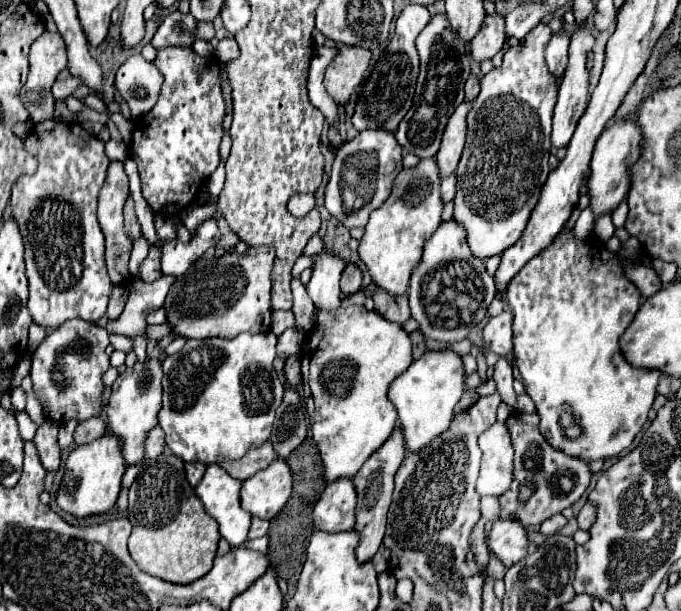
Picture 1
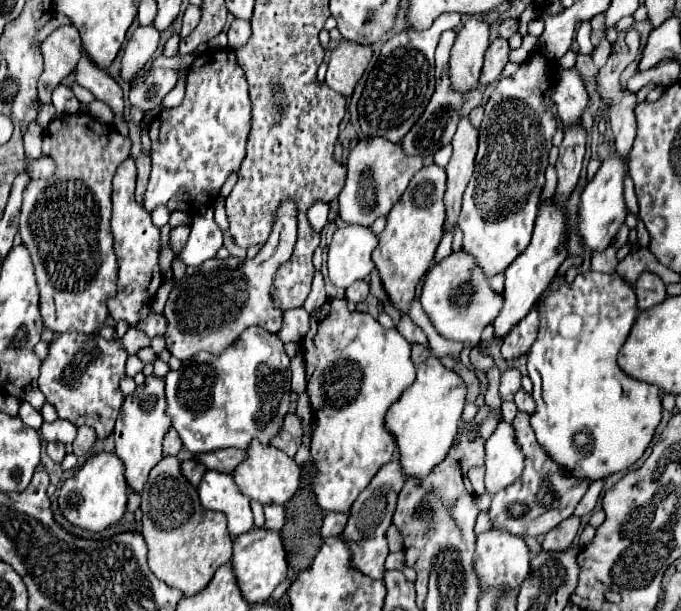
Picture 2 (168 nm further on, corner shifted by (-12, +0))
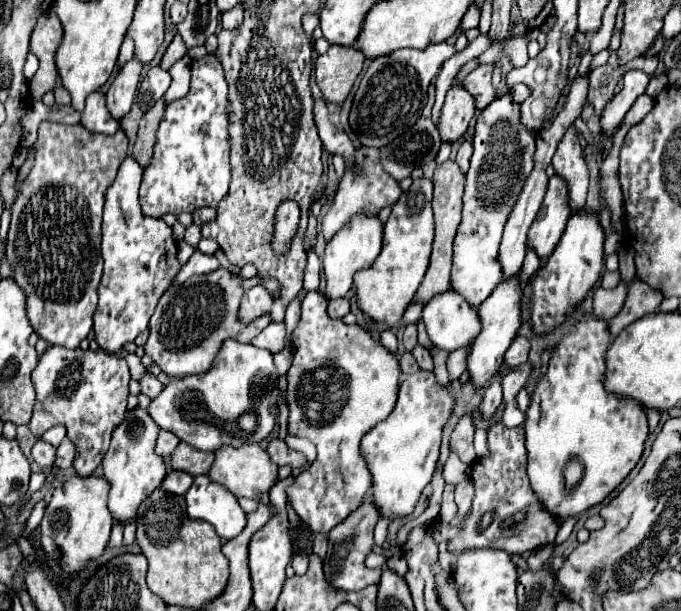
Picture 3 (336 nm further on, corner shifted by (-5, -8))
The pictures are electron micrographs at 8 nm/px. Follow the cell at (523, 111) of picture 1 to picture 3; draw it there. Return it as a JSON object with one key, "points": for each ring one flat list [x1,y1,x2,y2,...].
{"points":[[511,93,495,99,485,111,479,113,473,145,475,151,463,197,463,221,455,237,451,289,463,295,471,307,479,307,503,281,501,265,497,261,503,227,525,179,533,169,535,135,529,135,529,131,521,127,519,105,513,103]]}

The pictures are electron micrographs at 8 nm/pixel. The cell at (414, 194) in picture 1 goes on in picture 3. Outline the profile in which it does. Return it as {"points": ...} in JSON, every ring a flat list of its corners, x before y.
{"points":[[417,179,409,187,409,191,401,193,399,201,393,205,393,211,385,223,383,235,383,251,375,259,375,263,363,271,359,271,353,279,357,305,369,315,375,323,395,325,403,319,403,313,419,289,423,275,429,265,431,243,433,243,433,211,431,211,433,183,431,179]]}

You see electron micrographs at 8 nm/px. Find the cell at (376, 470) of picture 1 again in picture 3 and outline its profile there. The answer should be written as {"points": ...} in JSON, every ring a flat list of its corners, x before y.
{"points":[[365,501,345,523,339,523,331,533,329,533,329,549,323,559,325,563,325,579,333,589,341,591,361,591,367,585,373,585,379,581,381,571,379,569,367,569,365,567,365,557,371,553,373,547,373,527,379,521,379,511,373,509,371,501]]}

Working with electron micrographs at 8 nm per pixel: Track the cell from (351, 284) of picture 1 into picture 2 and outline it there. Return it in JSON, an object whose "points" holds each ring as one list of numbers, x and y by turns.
{"points":[[358,281,358,283,352,283,352,287,346,289,346,299,348,301,354,301,354,303,360,303,368,297,370,293,370,287,366,281]]}

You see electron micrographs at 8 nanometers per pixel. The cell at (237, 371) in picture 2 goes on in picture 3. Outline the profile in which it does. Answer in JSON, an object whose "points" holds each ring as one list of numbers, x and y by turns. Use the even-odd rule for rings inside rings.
{"points":[[229,339,221,345,221,351,205,375,169,381,161,395,151,401,147,413,161,429,175,433,181,441,203,451,217,451,217,447,225,443,241,447,245,443,261,443,269,437,275,429,277,393,273,355,251,343],[245,413,251,413,251,423,241,423,241,415]]}

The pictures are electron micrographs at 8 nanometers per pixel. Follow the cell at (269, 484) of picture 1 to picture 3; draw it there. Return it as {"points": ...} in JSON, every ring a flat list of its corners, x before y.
{"points":[[247,443,247,445,241,445,241,447,221,445,215,451,215,461,213,461,213,467,209,469,207,477,213,483,223,485,227,491,231,491,237,497,261,499,277,481,277,465,269,459,267,451,257,443]]}

